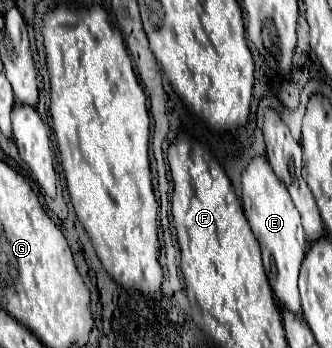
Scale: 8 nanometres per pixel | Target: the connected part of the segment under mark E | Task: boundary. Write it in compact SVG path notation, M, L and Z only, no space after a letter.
M255 157L245 173L243 173L243 189L241 189L241 201L245 217L251 225L251 231L261 247L263 267L269 277L269 285L273 289L275 299L279 305L295 315L301 315L301 301L297 291L297 275L301 267L301 259L307 253L307 241L301 227L299 211L293 207L293 201L289 199L289 193L285 191L285 185L273 175L273 169L269 167L269 161L265 157Z

